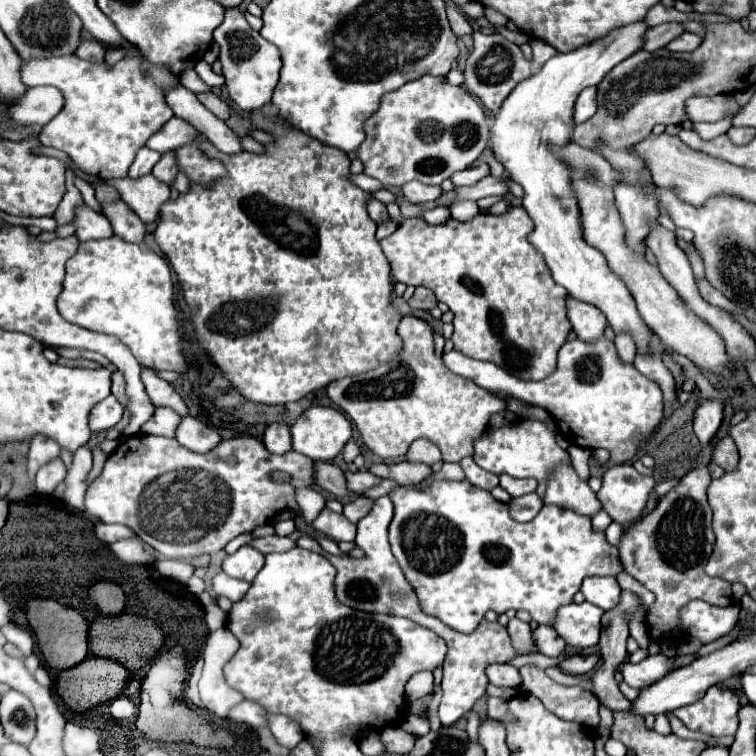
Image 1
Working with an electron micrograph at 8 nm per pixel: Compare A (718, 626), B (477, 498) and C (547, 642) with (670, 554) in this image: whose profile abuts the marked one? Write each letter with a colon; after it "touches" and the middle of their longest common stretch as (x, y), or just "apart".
A: touches (703, 601)
B: touches (620, 559)
C: apart

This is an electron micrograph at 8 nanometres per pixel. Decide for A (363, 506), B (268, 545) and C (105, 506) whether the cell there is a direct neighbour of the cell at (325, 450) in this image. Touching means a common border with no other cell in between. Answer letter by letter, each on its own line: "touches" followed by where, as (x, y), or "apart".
A: apart
B: apart
C: touches (305, 455)

